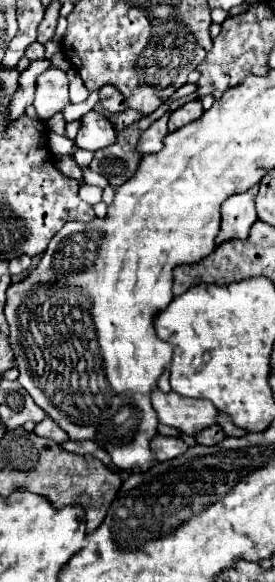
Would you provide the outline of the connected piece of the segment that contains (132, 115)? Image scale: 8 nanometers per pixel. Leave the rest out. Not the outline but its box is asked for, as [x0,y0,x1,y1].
[93,103,142,132]

